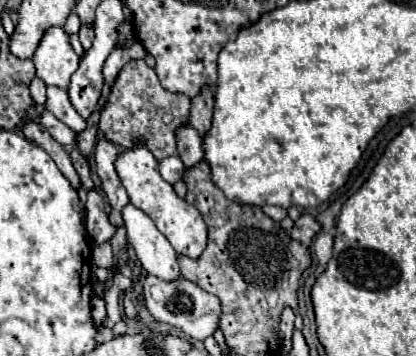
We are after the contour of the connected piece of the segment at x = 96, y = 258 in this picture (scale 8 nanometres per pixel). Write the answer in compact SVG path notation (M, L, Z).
M105 242L105 244L93 248L93 262L95 262L97 266L103 266L103 268L111 268L111 266L113 266L111 242Z

